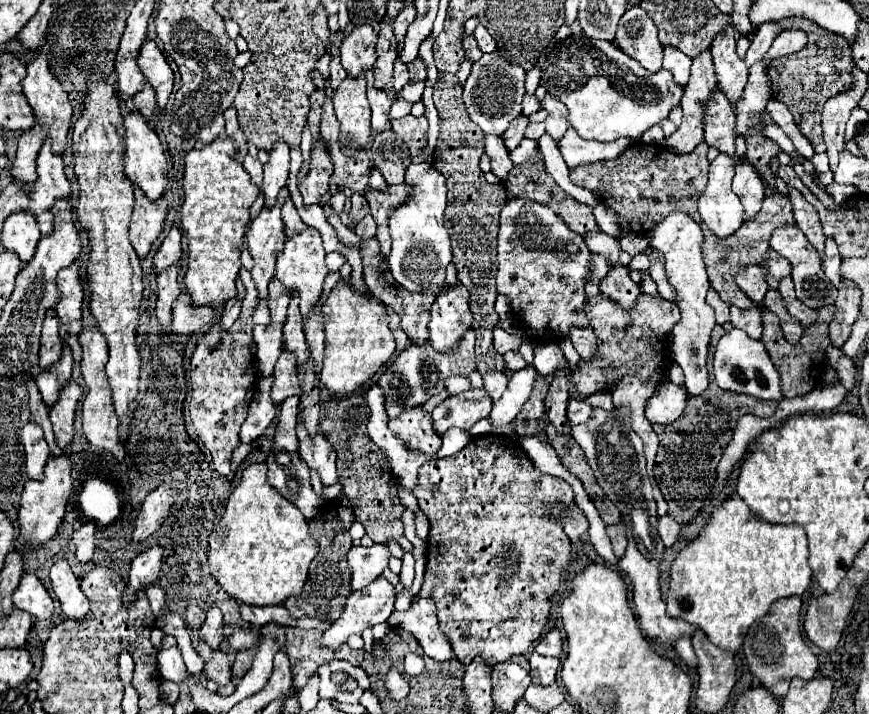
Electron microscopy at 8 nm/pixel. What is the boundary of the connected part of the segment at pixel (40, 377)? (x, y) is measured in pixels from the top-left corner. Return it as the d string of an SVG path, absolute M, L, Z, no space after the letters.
M63 346L63 354L59 362L55 362L49 370L41 370L41 374L37 374L37 388L47 406L53 406L57 402L57 394L61 386L65 386L71 378L71 366L73 366L71 350L69 346Z

